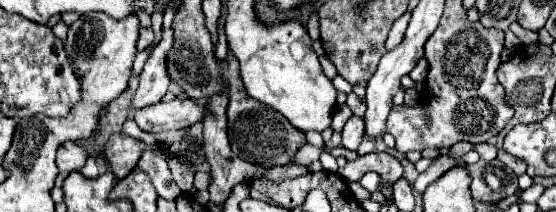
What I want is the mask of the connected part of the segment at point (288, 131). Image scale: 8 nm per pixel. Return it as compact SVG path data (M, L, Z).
M229 54L227 58L227 80L229 80L229 106L227 106L227 134L229 134L229 142L231 142L231 150L233 154L237 154L239 158L257 164L257 166L285 166L289 164L289 160L295 156L297 148L303 146L305 134L297 128L293 128L293 124L289 124L289 120L285 120L279 112L275 110L265 110L265 106L257 100L253 100L245 86L243 80L239 76L239 62L233 54Z

